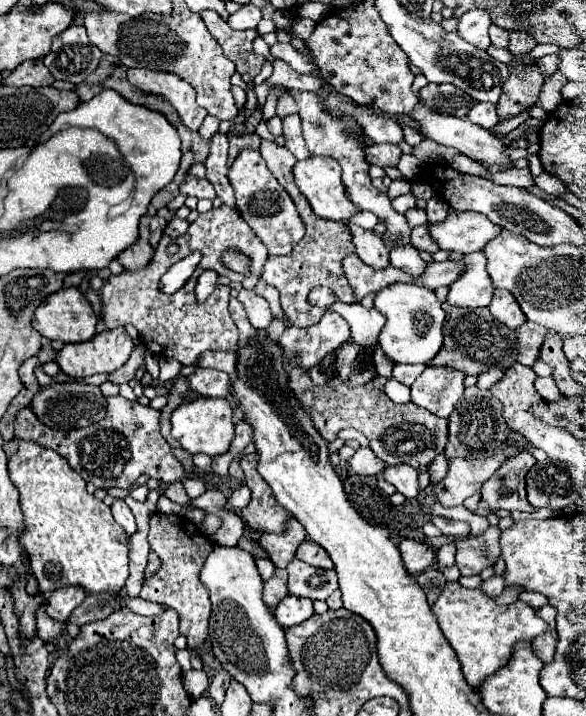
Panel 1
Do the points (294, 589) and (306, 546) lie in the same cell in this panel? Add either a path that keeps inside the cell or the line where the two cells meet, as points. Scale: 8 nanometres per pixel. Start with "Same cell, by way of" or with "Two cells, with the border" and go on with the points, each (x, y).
Two cells, with the border (295, 558), (300, 559), (301, 561), (307, 563), (307, 565), (312, 565), (313, 567), (320, 567), (321, 569), (334, 569)

